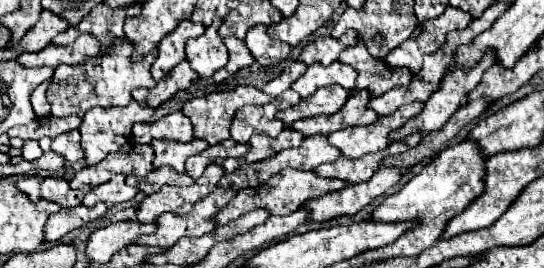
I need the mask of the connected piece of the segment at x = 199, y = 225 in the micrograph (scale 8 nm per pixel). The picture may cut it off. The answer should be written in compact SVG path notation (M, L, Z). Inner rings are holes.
M215 188L207 198L195 202L189 214L179 216L165 212L157 220L157 232L151 236L141 236L137 244L169 250L181 236L203 236L215 228L211 214L217 214L217 210L221 210L221 206L229 202L229 198L233 198L233 190Z

